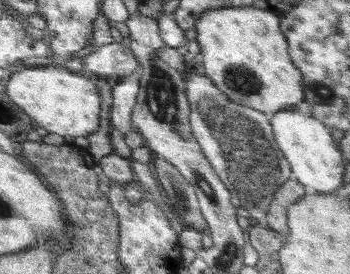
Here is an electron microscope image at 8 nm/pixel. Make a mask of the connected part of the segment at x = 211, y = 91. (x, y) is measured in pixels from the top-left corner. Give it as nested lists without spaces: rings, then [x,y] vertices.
[[[195,70],[185,72],[185,95],[190,103],[189,123],[191,131],[197,139],[203,154],[215,169],[217,176],[223,181],[230,194],[235,194],[239,198],[240,212],[246,213],[253,224],[265,225],[265,214],[270,210],[271,202],[275,194],[290,179],[293,171],[290,170],[290,163],[279,149],[275,142],[273,123],[270,115],[263,111],[251,109],[250,107],[240,106],[238,103],[230,102],[227,94],[219,90],[214,82],[197,73]]]

